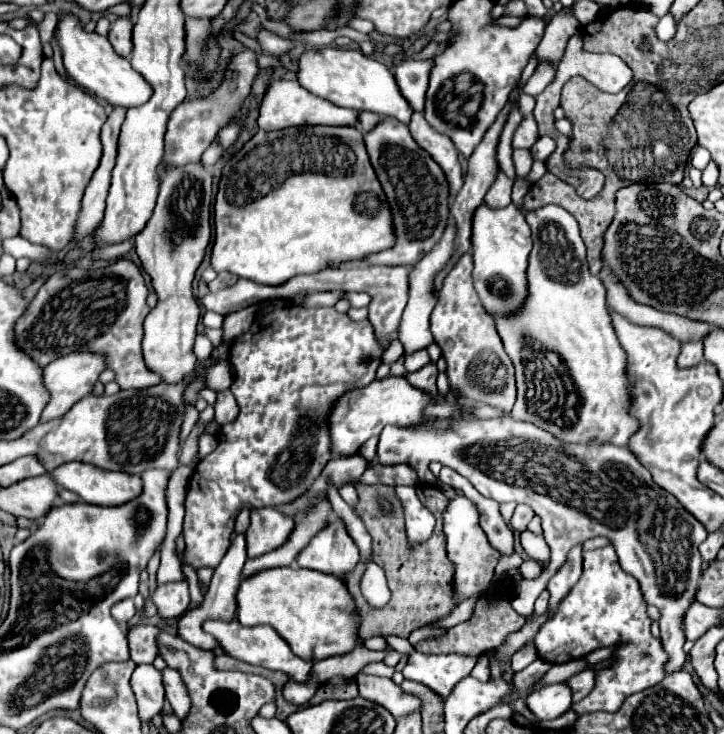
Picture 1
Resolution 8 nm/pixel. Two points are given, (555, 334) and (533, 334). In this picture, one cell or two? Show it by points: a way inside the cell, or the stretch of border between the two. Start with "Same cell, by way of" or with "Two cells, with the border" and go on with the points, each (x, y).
Same cell, by way of (544, 337)

